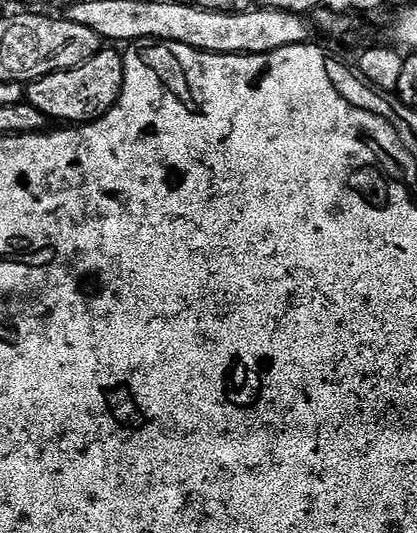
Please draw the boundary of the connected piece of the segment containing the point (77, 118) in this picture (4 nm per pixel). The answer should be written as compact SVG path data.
M107 46L104 47L103 51L98 52L96 56L93 58L89 58L89 62L81 62L81 66L73 66L69 70L61 70L60 72L54 72L53 74L45 74L45 78L37 78L32 84L26 85L25 88L25 100L26 103L32 104L33 106L37 106L37 110L41 110L43 114L48 116L50 121L55 122L57 120L63 120L59 122L66 122L68 125L71 126L78 126L80 124L86 124L92 120L100 120L107 111L111 109L113 105L116 104L119 100L119 95L121 94L121 90L123 89L123 83L125 82L125 78L127 77L127 66L125 63L125 56L122 51L119 52L117 49L118 47L115 46Z

